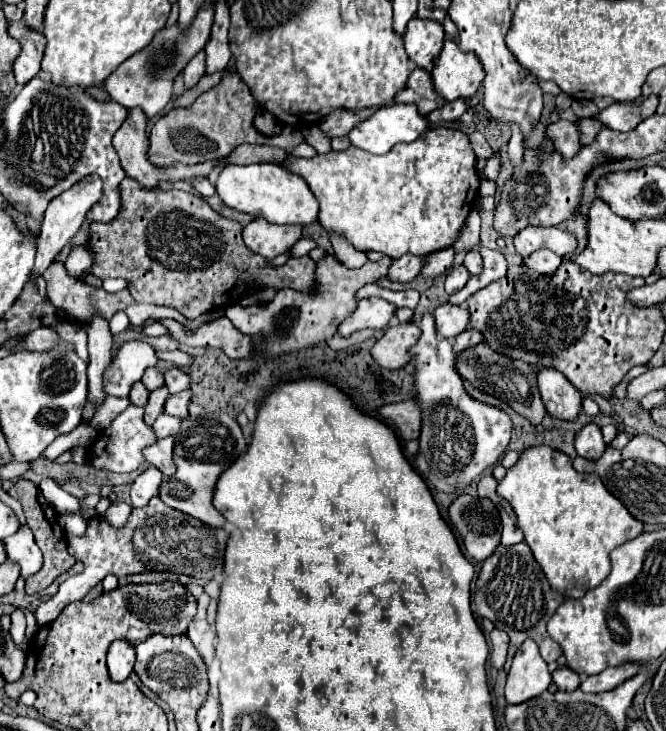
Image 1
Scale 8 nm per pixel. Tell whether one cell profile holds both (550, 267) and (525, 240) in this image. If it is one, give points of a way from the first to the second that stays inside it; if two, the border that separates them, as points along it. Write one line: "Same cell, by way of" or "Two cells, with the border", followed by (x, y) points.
Two cells, with the border (524, 258), (528, 257), (530, 253), (536, 252), (540, 249), (549, 249), (550, 251), (556, 253), (556, 255), (563, 257)

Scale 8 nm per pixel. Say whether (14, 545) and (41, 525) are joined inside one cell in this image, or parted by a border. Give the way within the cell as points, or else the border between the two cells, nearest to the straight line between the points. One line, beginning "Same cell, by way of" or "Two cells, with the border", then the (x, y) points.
Two cells, with the border (26, 525), (32, 530), (36, 545), (42, 551), (44, 558), (44, 564), (40, 572), (34, 573), (34, 575), (26, 579)

